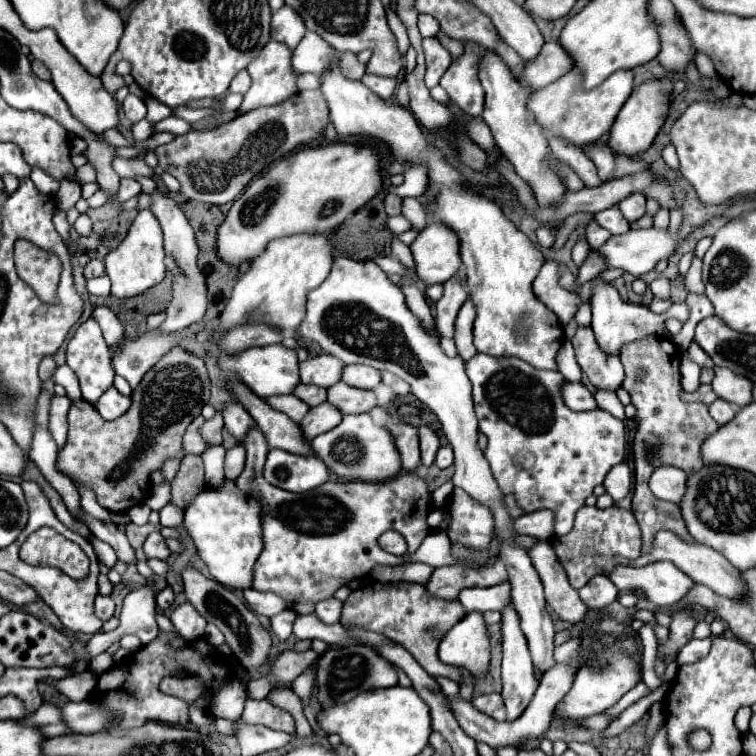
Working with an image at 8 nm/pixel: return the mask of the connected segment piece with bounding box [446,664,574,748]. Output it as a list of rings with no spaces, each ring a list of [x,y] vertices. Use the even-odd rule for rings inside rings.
[[[556,664],[552,670],[548,670],[548,672],[542,676],[540,686],[538,686],[538,690],[536,690],[536,694],[534,694],[530,706],[528,706],[528,708],[524,710],[524,714],[522,714],[518,720],[514,720],[514,722],[508,722],[508,720],[506,720],[506,722],[496,722],[494,718],[490,718],[490,716],[478,712],[478,710],[472,706],[472,702],[468,702],[468,700],[464,700],[464,698],[460,698],[460,696],[456,696],[456,698],[448,698],[448,696],[446,696],[446,700],[448,700],[450,712],[452,712],[454,718],[458,720],[460,728],[462,728],[470,738],[474,738],[476,742],[484,742],[484,744],[488,744],[488,746],[492,746],[492,748],[502,748],[502,746],[520,748],[520,746],[522,746],[524,742],[528,742],[528,740],[544,738],[544,734],[546,734],[546,730],[548,730],[550,722],[552,722],[554,708],[556,708],[556,704],[562,700],[562,696],[568,692],[568,688],[570,688],[572,682],[574,682],[574,666],[570,666],[570,664]]]

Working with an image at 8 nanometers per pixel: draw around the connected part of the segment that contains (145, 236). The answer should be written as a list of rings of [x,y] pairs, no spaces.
[[[140,210],[136,220],[132,222],[124,242],[106,256],[106,274],[112,280],[112,296],[116,298],[132,298],[162,282],[166,276],[164,264],[164,244],[162,244],[162,228],[156,216],[150,210]]]

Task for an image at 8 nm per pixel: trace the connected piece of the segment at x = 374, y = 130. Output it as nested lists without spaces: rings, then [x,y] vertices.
[[[334,54],[334,60],[330,68],[320,74],[320,90],[328,102],[330,108],[330,120],[342,140],[346,138],[374,138],[386,146],[392,148],[392,154],[400,160],[406,160],[412,166],[424,164],[428,168],[430,176],[430,188],[428,188],[428,198],[424,202],[426,214],[432,222],[444,222],[450,226],[462,244],[462,264],[466,266],[466,276],[468,276],[468,290],[470,290],[470,300],[476,306],[476,320],[474,320],[474,346],[478,352],[490,354],[490,356],[516,356],[530,366],[538,370],[556,370],[556,352],[564,342],[564,326],[558,322],[558,316],[544,306],[536,294],[532,292],[532,282],[538,276],[542,264],[546,262],[544,254],[540,252],[538,246],[534,246],[528,236],[524,236],[500,210],[498,204],[494,204],[486,196],[476,196],[476,192],[466,186],[462,176],[442,158],[442,154],[428,144],[426,136],[422,134],[420,126],[416,124],[412,112],[400,104],[386,102],[374,92],[370,92],[362,82],[350,80],[342,74],[338,60],[338,54]]]

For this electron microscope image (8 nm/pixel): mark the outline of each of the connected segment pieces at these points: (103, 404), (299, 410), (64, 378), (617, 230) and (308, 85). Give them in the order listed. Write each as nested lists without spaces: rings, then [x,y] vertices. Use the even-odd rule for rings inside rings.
[[[114,386],[108,388],[100,400],[94,404],[94,408],[100,412],[100,416],[104,420],[116,420],[118,416],[122,416],[128,408],[130,408],[130,398],[122,396]]]
[[[292,394],[272,396],[272,398],[266,398],[264,402],[266,402],[268,406],[272,406],[272,408],[276,408],[278,412],[284,412],[286,416],[290,416],[290,420],[294,420],[294,422],[300,422],[300,420],[306,416],[306,412],[310,410],[300,398],[296,398],[296,396],[292,396]]]
[[[58,366],[54,374],[52,374],[54,384],[62,384],[66,388],[66,396],[70,400],[80,398],[80,386],[78,386],[78,376],[74,374],[74,370],[70,366]]]
[[[614,206],[614,208],[608,208],[608,210],[602,210],[594,216],[594,220],[606,228],[610,234],[622,234],[622,232],[628,232],[630,230],[630,224],[626,222],[626,218],[622,216],[622,212]]]
[[[300,74],[298,76],[298,90],[316,90],[318,78],[316,74]]]

